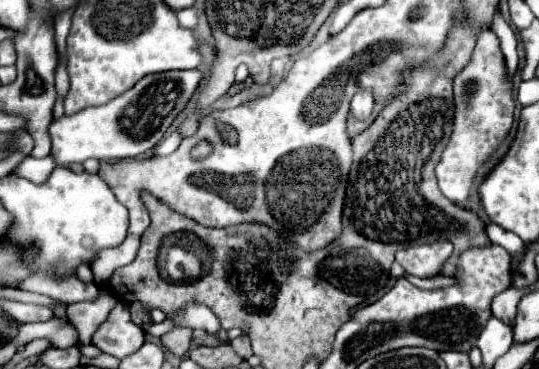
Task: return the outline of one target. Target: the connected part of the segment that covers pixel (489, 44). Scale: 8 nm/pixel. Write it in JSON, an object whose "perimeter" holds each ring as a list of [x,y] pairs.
{"perimeter":[[[482,28],[478,34],[480,36],[470,64],[454,78],[452,136],[436,166],[438,186],[442,194],[454,204],[464,202],[468,198],[478,168],[492,156],[498,144],[506,138],[514,118],[512,84],[504,80],[504,56],[500,50],[500,40],[490,28]]]}

